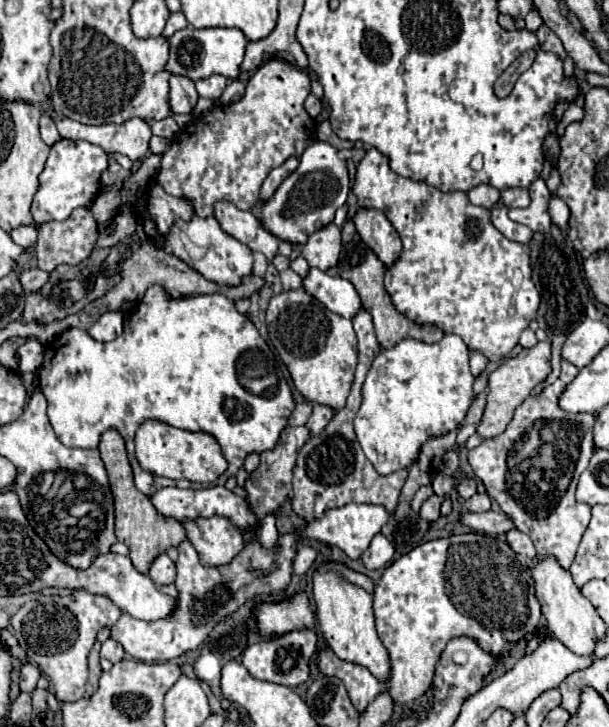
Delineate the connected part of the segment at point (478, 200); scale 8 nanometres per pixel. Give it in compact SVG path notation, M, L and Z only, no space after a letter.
M479 184L475 188L471 188L467 192L469 200L473 204L479 204L479 206L485 206L485 208L493 208L493 204L499 200L499 190L497 188L491 188L489 184Z

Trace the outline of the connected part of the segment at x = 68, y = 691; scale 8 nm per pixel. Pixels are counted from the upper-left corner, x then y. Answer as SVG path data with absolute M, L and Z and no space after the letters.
M75 590L63 598L53 596L51 608L37 608L37 602L23 606L15 616L11 616L11 626L19 638L19 644L25 648L27 658L39 664L41 672L49 678L57 700L75 702L85 694L87 656L97 640L97 632L103 626L113 626L119 616L121 610L109 598Z

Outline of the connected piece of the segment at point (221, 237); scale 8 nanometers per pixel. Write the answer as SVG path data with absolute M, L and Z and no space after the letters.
M193 214L189 222L183 222L183 224L181 220L175 222L169 234L163 238L163 250L167 254L181 258L189 268L197 270L207 280L213 280L225 286L239 286L243 276L249 276L253 270L253 252L245 244L241 244L239 240L223 232L219 222L213 216L201 218Z

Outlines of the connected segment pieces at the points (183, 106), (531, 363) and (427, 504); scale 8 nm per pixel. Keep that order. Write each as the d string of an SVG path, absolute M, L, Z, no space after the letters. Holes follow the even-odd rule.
M171 76L171 90L169 90L169 108L173 114L189 114L197 104L197 90L193 80L185 76Z
M537 342L533 348L523 350L519 356L505 360L497 370L493 370L487 376L487 406L483 412L483 418L477 426L477 434L481 438L495 438L499 436L507 424L513 418L515 408L533 392L533 388L551 372L551 344L549 342ZM511 374L511 378L509 378Z
M433 494L429 500L423 502L419 516L421 516L423 520L427 520L427 522L435 522L435 520L441 516L441 504L443 504L443 496Z

